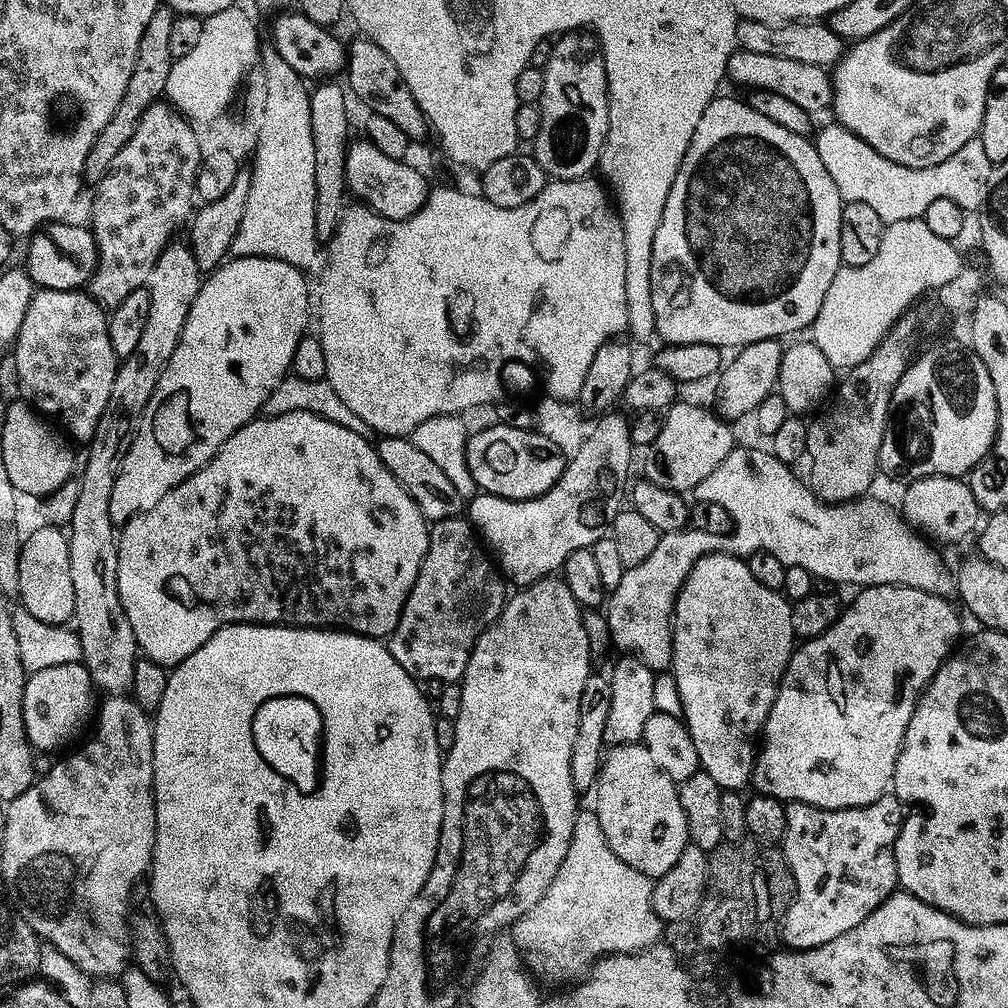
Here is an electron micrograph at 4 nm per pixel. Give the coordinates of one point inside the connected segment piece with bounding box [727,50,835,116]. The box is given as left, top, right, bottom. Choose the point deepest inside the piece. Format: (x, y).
(812, 88)

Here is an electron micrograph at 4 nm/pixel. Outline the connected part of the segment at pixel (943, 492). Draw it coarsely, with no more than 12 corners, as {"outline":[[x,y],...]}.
{"outline":[[954,476],[909,483],[903,519],[956,544],[981,527],[971,483]]}

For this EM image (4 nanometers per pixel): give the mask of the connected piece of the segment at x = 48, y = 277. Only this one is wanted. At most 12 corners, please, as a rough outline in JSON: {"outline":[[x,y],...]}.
{"outline":[[45,224],[27,241],[37,289],[79,292],[100,249],[87,227]]}

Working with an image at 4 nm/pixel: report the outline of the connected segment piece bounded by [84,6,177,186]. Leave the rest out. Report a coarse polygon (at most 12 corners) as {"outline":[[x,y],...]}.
{"outline":[[161,6],[138,46],[134,78],[86,158],[103,182],[146,110],[165,99],[176,13]]}

